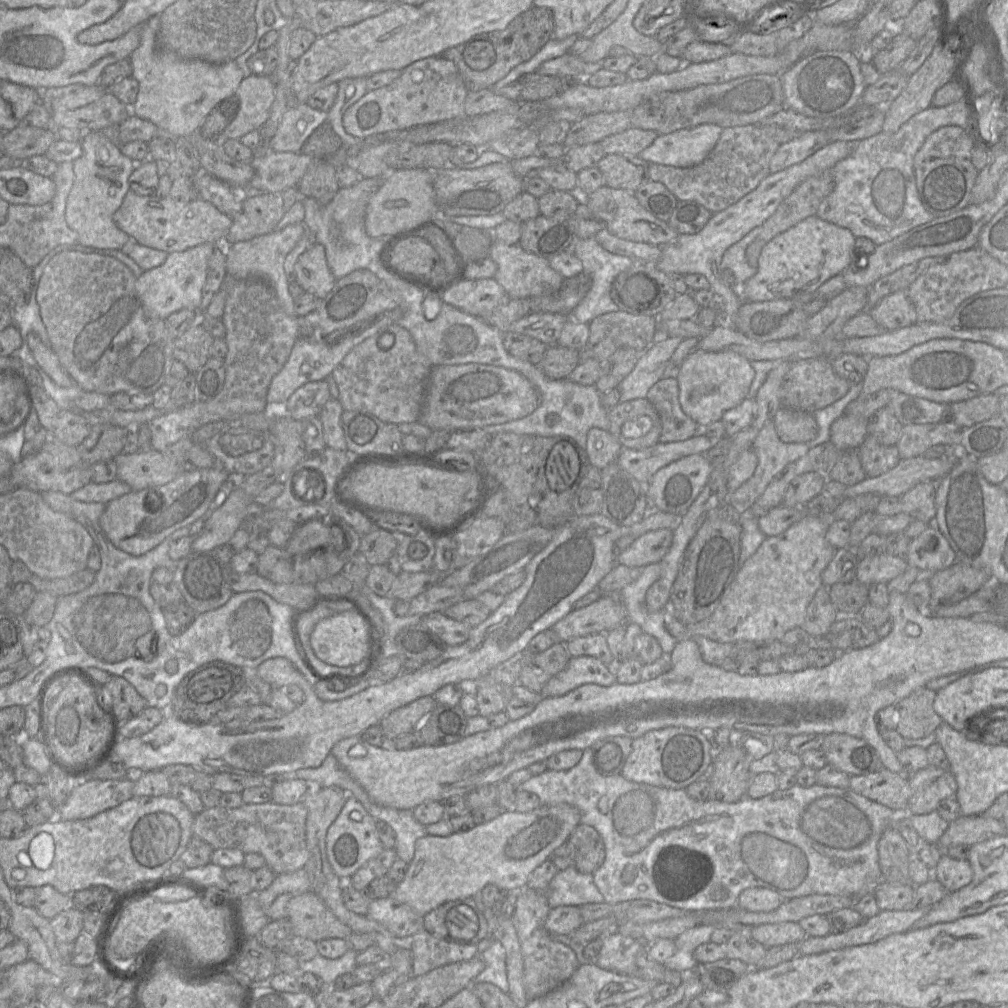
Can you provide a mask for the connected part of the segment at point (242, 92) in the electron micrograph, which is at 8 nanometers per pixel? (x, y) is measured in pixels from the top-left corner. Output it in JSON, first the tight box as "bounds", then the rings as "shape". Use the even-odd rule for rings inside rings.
{"bounds":[221,76,276,139],"shape":[[[271,76],[244,77],[235,95],[240,101],[239,110],[223,130],[221,139],[240,139],[265,125],[276,96],[275,81]]]}

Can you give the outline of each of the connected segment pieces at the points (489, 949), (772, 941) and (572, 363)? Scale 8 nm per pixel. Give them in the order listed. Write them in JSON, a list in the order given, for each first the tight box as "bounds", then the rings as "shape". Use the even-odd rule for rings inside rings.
[{"bounds":[474,937,509,993],"shape":[[[493,937],[483,939],[477,944],[478,955],[485,968],[474,979],[474,982],[488,982],[508,993],[509,985],[506,970],[506,953],[502,944]]]},{"bounds":[750,922,807,948],"shape":[[[781,922],[762,924],[750,930],[750,936],[766,948],[773,946],[800,943],[807,938],[807,933],[798,922]]]},{"bounds":[538,344,579,379],"shape":[[[555,344],[548,347],[538,366],[551,379],[565,379],[579,363],[578,350]]]}]

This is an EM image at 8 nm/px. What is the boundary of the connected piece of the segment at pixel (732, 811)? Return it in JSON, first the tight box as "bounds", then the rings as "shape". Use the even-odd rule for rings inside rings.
{"bounds":[516,748,903,911],"shape":[[[590,748],[583,750],[580,761],[572,768],[561,771],[546,770],[541,774],[532,776],[516,788],[536,794],[542,805],[566,803],[576,807],[581,814],[580,823],[592,826],[601,835],[605,846],[605,859],[603,864],[593,873],[593,880],[605,899],[603,903],[617,904],[629,900],[644,899],[663,903],[685,911],[715,911],[737,907],[738,897],[741,892],[753,887],[772,890],[782,896],[785,901],[808,895],[841,895],[856,899],[862,898],[869,893],[874,893],[877,887],[883,882],[879,865],[878,842],[887,828],[898,828],[900,814],[903,814],[857,794],[849,788],[842,789],[818,784],[807,788],[795,784],[787,790],[777,789],[775,792],[759,799],[752,799],[745,796],[733,803],[715,800],[698,801],[691,798],[685,789],[670,789],[633,782],[625,779],[622,774],[603,776],[596,771],[593,765],[593,753]],[[628,865],[636,866],[637,875],[632,883],[624,884],[621,881],[621,874]]]}

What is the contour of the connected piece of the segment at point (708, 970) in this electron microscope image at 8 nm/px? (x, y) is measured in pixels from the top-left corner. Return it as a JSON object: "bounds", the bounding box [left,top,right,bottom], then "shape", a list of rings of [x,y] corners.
{"bounds":[694,957,750,992],"shape":[[[725,957],[715,962],[698,963],[694,972],[704,989],[727,992],[750,969],[741,960]]]}

